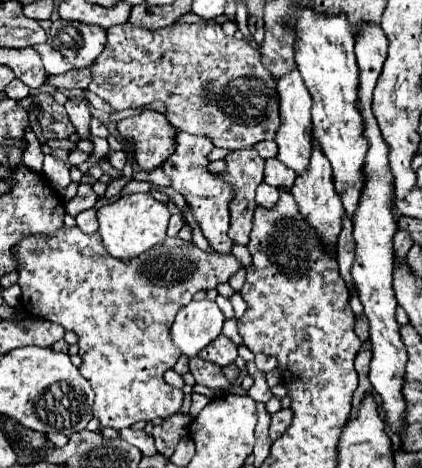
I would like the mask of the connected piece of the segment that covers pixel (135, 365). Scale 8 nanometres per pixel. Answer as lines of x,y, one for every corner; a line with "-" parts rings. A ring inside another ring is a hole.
62,227
52,237
30,237
18,243
18,285
22,287
22,305
30,315
40,315
52,323
62,325
66,331
74,331
80,339
80,373
90,381
96,401
94,417
100,419
102,427
122,429
132,427
136,421
168,419
182,407
184,391
164,381
164,371
174,367
182,355
168,337
170,325
176,313
192,301
198,291
210,291
220,283
226,283
238,269
240,261
234,255
204,253
194,243
186,243
178,237
164,239
154,251
146,251
142,259
134,263
118,263
102,251
102,239
96,233
86,235
78,227

